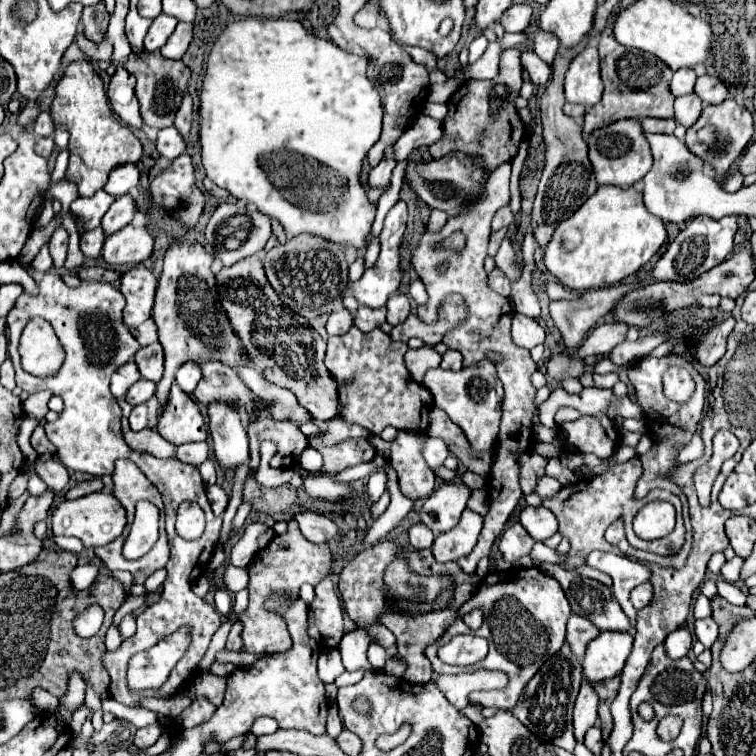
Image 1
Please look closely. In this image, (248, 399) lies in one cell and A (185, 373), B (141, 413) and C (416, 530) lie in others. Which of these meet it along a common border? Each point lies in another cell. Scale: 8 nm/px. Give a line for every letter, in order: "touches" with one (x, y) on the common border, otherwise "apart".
A: touches (200, 377)
B: apart
C: apart

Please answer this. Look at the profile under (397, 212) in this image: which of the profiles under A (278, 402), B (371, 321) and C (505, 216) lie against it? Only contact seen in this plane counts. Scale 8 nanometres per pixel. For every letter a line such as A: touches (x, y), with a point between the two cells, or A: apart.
A: apart
B: touches (372, 307)
C: apart

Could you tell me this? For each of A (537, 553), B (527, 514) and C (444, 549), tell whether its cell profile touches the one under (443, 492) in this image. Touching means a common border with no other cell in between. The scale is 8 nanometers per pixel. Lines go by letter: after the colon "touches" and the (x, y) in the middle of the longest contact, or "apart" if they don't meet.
A: apart
B: apart
C: touches (454, 526)

